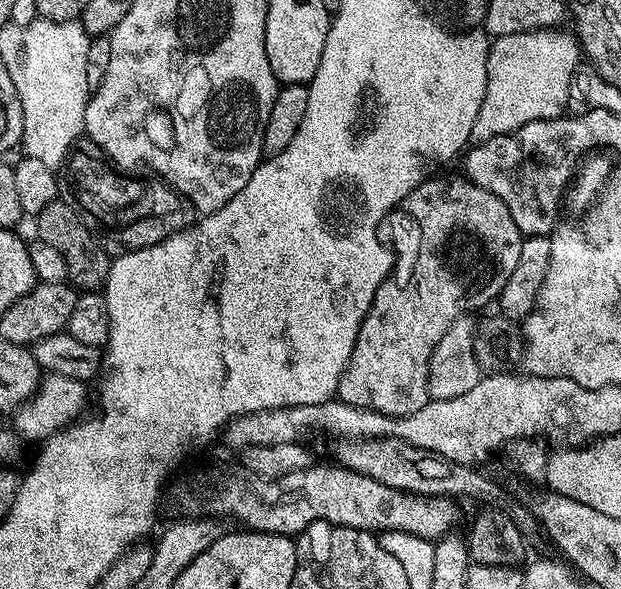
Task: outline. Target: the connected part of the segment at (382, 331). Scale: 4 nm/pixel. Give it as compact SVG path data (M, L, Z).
M433 175L417 189L412 189L386 217L386 229L392 232L392 272L381 280L374 303L370 303L370 311L366 311L358 327L354 351L334 391L335 396L348 405L391 417L405 417L414 415L414 411L422 411L430 399L430 355L438 339L446 335L454 319L471 314L476 311L472 309L480 309L491 301L493 304L502 287L506 287L506 279L510 279L514 267L525 256L526 238L514 219L510 219L510 211L506 211L506 203L502 203L498 195L478 187L463 175L440 176Z

